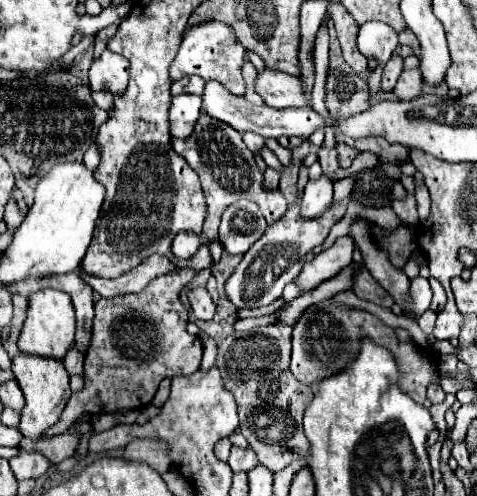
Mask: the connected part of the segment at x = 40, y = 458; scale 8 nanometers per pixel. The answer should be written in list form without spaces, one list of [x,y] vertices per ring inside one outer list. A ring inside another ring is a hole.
[[[21,450],[21,454],[17,458],[11,458],[9,462],[11,462],[11,470],[17,480],[41,478],[49,468],[49,460],[39,452]]]

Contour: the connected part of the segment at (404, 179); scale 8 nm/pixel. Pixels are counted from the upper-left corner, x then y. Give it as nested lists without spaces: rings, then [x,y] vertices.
[[[401,176],[401,184],[407,192],[407,198],[405,200],[397,200],[393,202],[393,210],[399,214],[399,218],[407,224],[417,224],[419,218],[417,218],[417,208],[415,208],[415,188],[413,188],[413,178],[409,176]]]

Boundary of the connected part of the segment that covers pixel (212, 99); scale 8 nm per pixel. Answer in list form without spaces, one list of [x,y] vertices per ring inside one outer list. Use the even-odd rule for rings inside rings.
[[[207,82],[205,84],[203,106],[207,108],[209,116],[213,116],[213,118],[217,118],[217,120],[233,126],[237,132],[251,130],[251,132],[257,132],[261,136],[271,136],[271,138],[279,138],[279,136],[303,136],[307,140],[319,126],[325,128],[325,118],[319,116],[315,110],[311,110],[307,106],[303,106],[303,108],[271,108],[267,104],[253,106],[245,98],[229,94],[217,82]]]

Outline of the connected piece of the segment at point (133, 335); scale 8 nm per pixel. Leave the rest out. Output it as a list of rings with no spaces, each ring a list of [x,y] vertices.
[[[181,268],[179,272],[171,272],[165,276],[159,276],[147,284],[143,292],[137,294],[123,294],[115,298],[99,298],[95,302],[95,320],[93,320],[93,344],[91,350],[85,356],[85,388],[81,392],[71,394],[61,420],[47,432],[47,438],[57,436],[73,424],[73,420],[87,412],[87,414],[101,414],[101,412],[117,412],[117,410],[139,410],[145,408],[163,378],[173,376],[187,376],[199,370],[201,356],[203,356],[203,344],[197,336],[187,334],[185,326],[189,322],[187,308],[181,302],[181,290],[195,272],[191,268]]]

